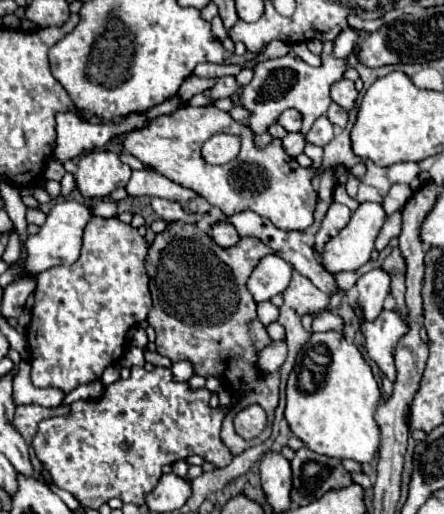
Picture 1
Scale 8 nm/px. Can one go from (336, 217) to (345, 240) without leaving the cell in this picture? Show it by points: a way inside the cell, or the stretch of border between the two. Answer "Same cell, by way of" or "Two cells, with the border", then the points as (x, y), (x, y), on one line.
Two cells, with the border (319, 255), (323, 251), (325, 244), (331, 238), (334, 238), (341, 230), (343, 230), (345, 226), (347, 226), (347, 224), (350, 222), (352, 212)

